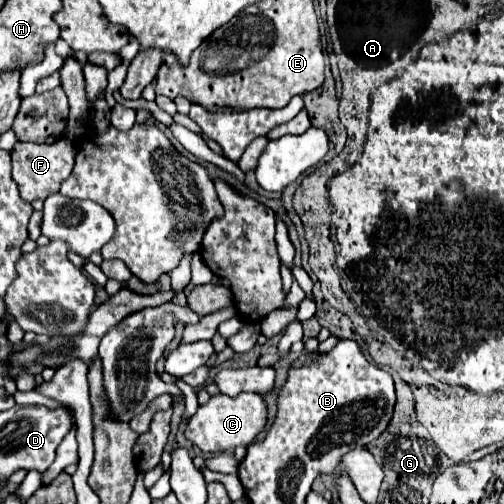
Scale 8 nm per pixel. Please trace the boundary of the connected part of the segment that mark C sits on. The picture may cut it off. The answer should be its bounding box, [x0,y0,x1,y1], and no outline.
[186,394,266,454]

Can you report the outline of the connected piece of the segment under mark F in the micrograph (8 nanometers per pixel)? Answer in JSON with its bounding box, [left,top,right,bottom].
[12,138,76,202]

